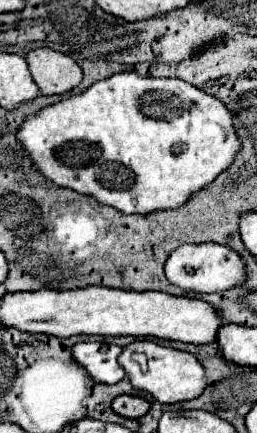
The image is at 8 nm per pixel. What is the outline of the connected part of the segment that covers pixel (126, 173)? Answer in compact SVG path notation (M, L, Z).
M123 71L123 73L115 73L107 79L101 79L101 81L93 83L87 91L83 91L79 95L63 99L63 101L59 101L51 107L41 109L37 115L31 115L21 125L21 131L17 131L17 139L21 141L25 151L29 151L29 155L33 155L33 167L37 167L55 185L69 187L69 189L73 189L77 193L83 193L83 195L91 195L101 205L115 207L121 213L153 213L153 211L175 209L175 207L185 205L197 191L205 189L209 183L215 181L215 177L219 173L223 173L225 169L231 167L231 163L235 161L235 155L241 151L241 139L237 135L233 117L235 117L235 113L229 111L223 101L219 101L217 97L201 91L195 85L189 85L187 81L181 81L177 77L163 77L163 79L141 77L135 71Z

